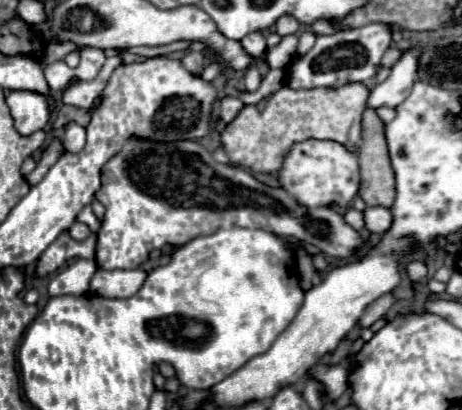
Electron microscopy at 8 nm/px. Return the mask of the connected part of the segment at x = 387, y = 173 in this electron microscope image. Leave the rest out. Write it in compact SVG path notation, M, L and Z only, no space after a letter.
M373 109L363 113L363 137L359 145L361 189L367 205L391 205L395 197L395 175L385 143L385 123Z

